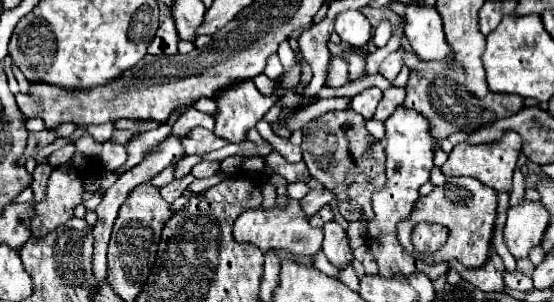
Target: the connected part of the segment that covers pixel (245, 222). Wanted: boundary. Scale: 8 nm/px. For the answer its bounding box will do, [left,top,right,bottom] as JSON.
[233,201,323,255]

